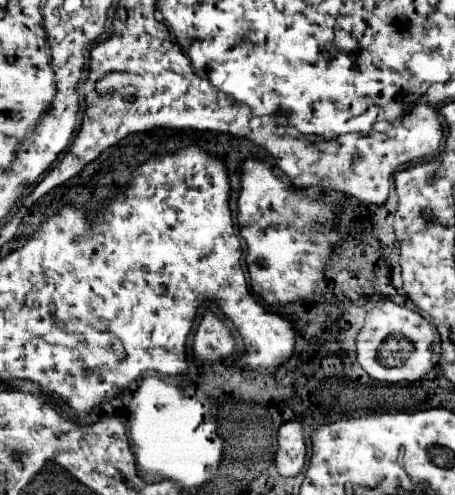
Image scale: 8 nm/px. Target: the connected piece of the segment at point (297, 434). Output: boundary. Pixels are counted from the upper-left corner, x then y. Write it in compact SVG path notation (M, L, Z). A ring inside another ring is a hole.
M288 421L278 431L276 467L282 475L298 475L306 461L304 425L300 421Z

